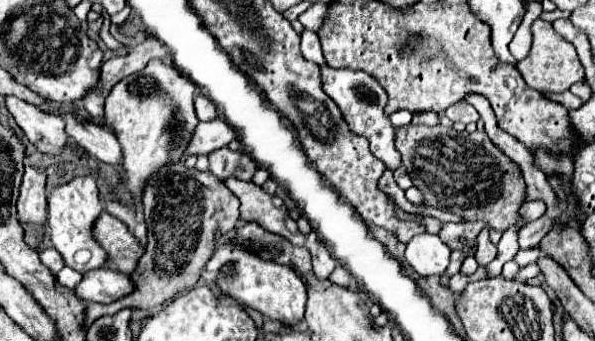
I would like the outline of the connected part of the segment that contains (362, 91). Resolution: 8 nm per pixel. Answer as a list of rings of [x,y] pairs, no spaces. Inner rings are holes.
[[[329,66],[321,68],[321,78],[323,78],[323,90],[325,94],[329,94],[329,98],[339,106],[347,126],[355,132],[361,134],[369,140],[371,144],[371,152],[391,170],[395,170],[401,162],[399,152],[395,150],[395,128],[391,126],[389,118],[383,114],[385,108],[385,90],[377,84],[377,80],[373,80],[373,76],[369,76],[367,72],[361,70],[335,70]]]

